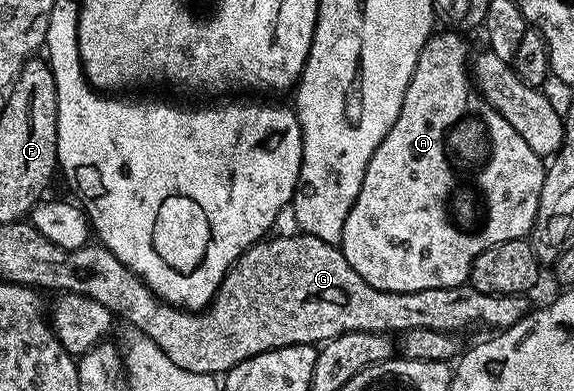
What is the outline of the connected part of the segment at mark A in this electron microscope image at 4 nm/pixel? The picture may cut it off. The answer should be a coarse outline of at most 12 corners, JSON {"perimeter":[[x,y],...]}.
{"perimeter":[[458,32],[420,52],[344,220],[384,292],[526,238],[543,155]]}

